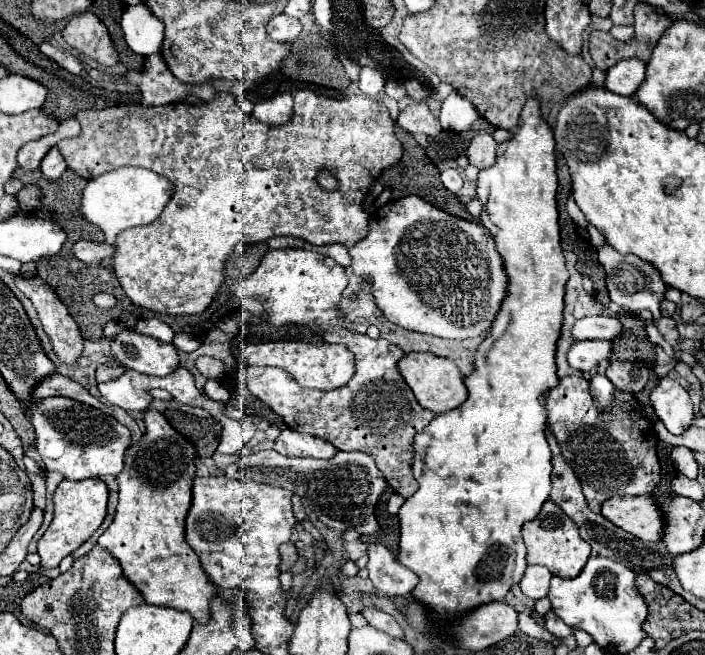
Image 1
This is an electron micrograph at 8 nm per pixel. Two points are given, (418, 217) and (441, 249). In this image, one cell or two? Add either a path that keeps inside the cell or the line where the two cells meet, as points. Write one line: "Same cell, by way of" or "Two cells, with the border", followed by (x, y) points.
Same cell, by way of (443, 242)

